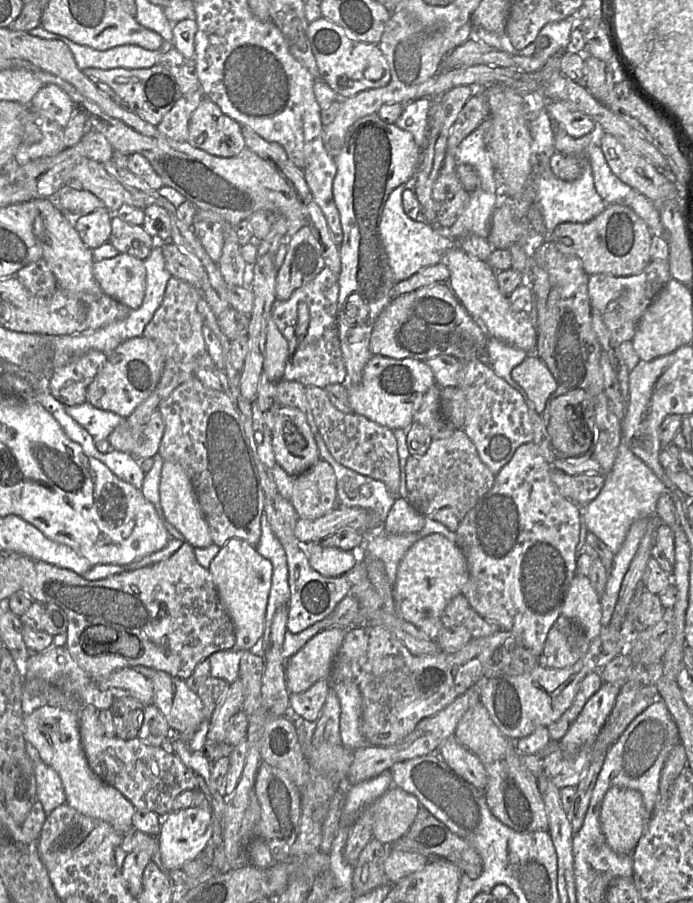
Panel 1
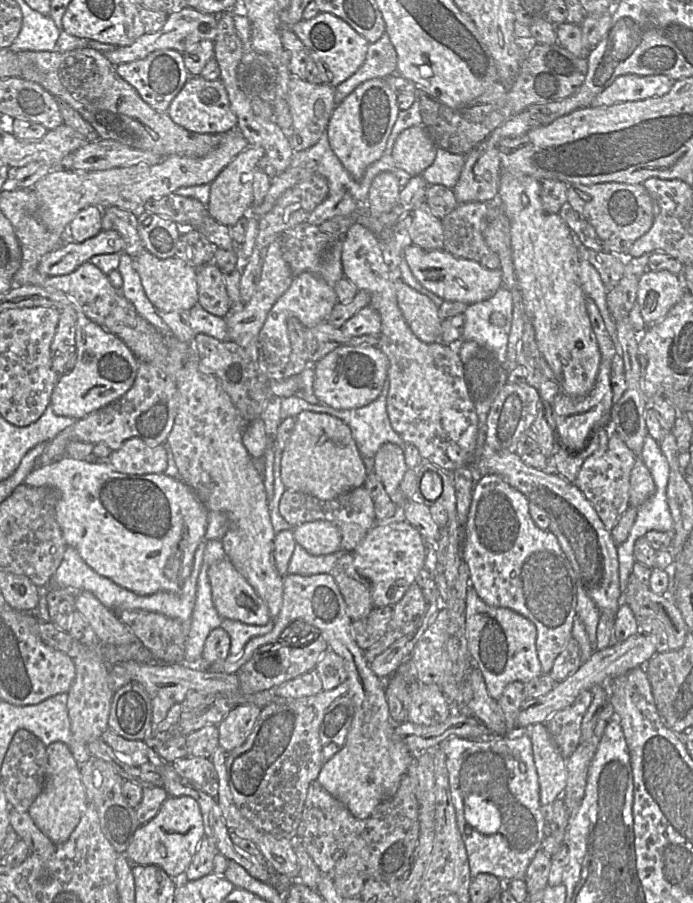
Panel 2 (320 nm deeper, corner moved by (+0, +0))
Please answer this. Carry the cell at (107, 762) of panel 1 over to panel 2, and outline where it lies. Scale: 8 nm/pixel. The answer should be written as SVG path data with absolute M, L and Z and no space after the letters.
M188 756L172 763L175 771L205 793L216 797L219 792L219 776L211 758Z

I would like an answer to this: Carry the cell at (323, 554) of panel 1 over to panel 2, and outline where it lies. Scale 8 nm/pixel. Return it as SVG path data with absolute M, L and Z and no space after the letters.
M326 520L302 523L293 528L294 539L309 554L327 555L341 550L339 528Z

